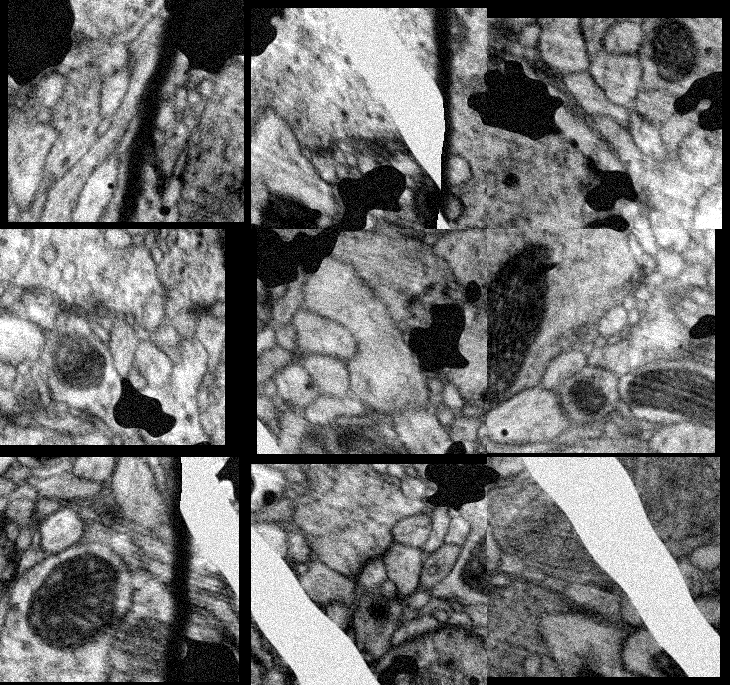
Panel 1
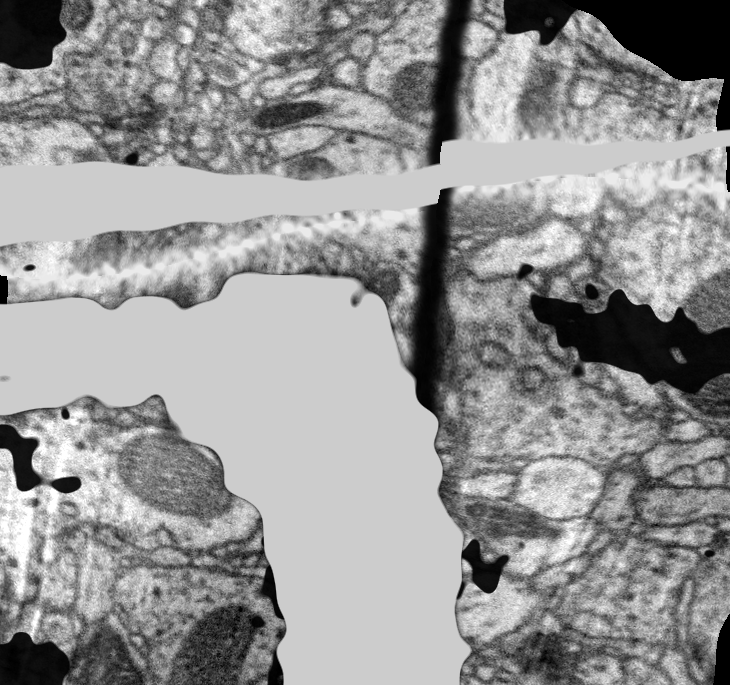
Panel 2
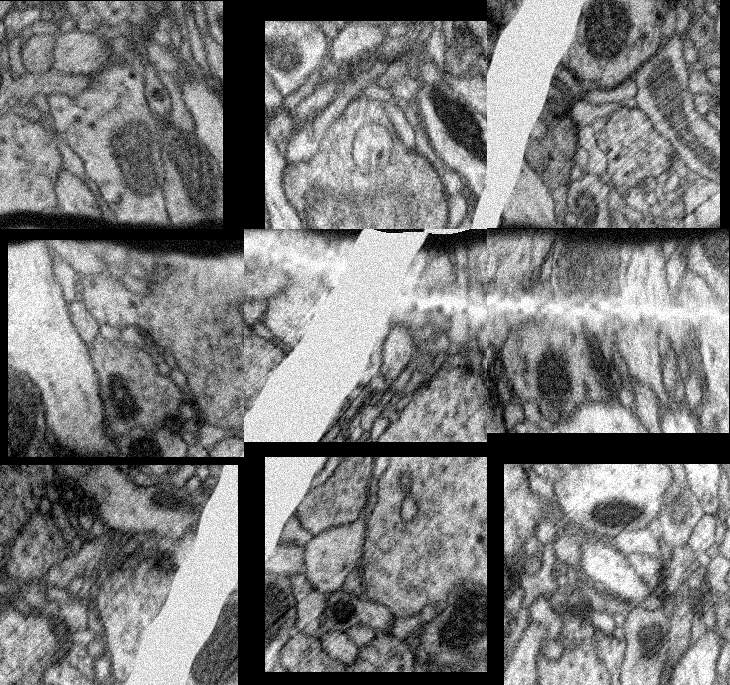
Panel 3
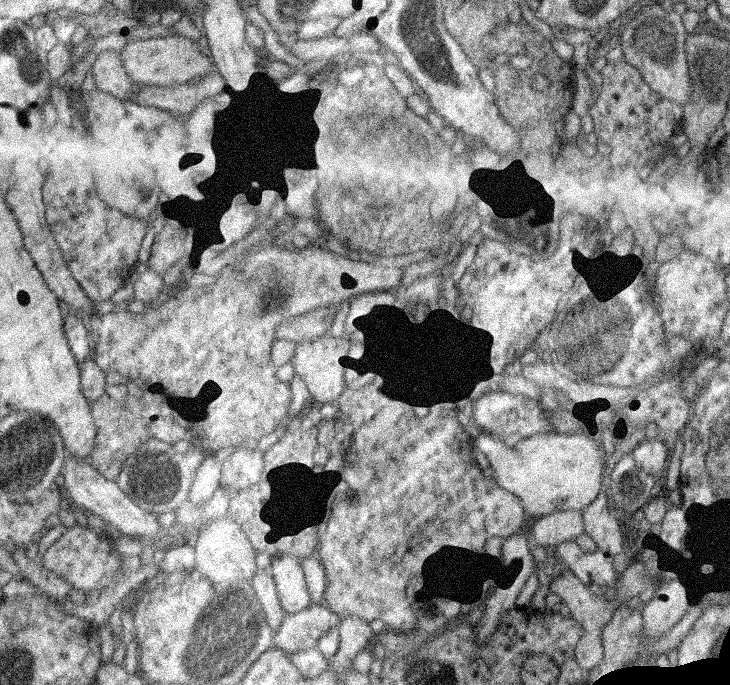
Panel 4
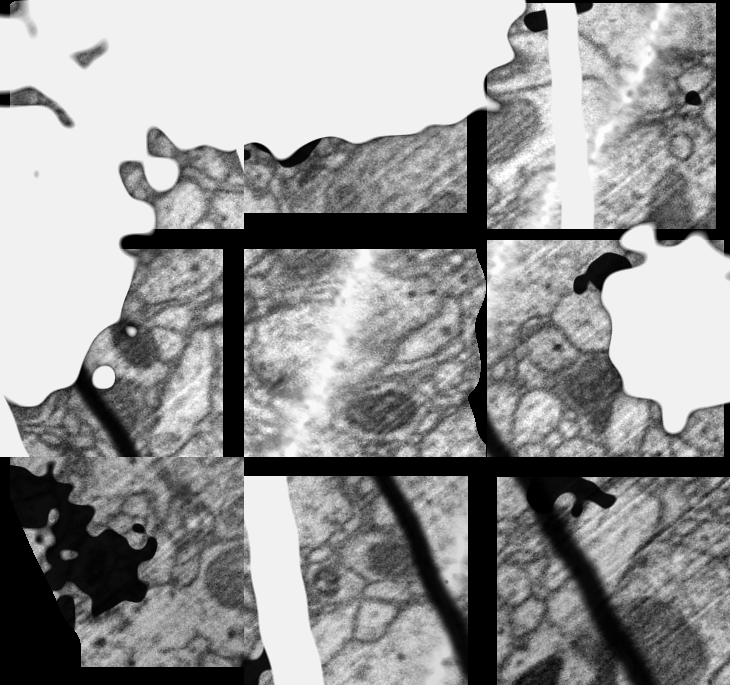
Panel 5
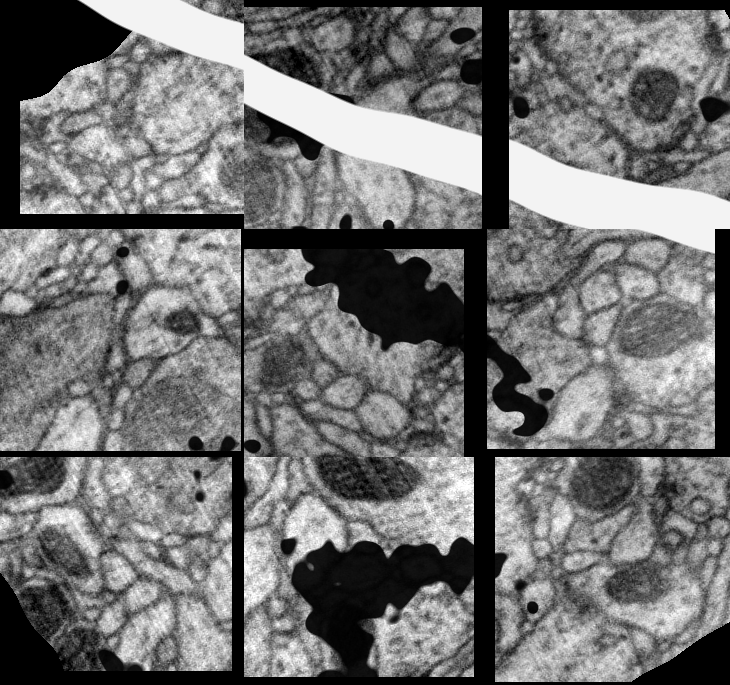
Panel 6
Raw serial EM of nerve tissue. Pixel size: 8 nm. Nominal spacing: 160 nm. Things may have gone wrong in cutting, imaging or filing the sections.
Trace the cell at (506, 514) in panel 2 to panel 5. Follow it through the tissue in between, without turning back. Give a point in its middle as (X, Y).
(611, 392)

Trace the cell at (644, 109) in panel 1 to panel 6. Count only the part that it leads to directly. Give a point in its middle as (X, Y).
(597, 328)

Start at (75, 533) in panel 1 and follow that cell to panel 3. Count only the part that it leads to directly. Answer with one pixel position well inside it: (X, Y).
(702, 469)

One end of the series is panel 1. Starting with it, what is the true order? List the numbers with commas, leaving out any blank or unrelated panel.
1, 6, 4, 3, 5, 2

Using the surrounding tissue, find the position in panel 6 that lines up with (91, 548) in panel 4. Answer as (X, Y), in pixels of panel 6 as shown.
(695, 477)

